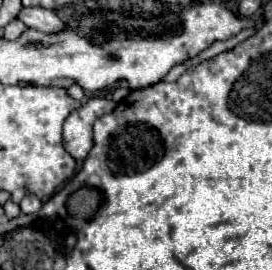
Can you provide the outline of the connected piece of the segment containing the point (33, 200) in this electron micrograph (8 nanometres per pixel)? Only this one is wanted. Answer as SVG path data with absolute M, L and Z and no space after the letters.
M28 195L28 197L24 197L24 199L20 201L20 211L22 211L24 215L36 213L40 207L42 207L42 201L40 201L38 197L34 197L34 195Z

